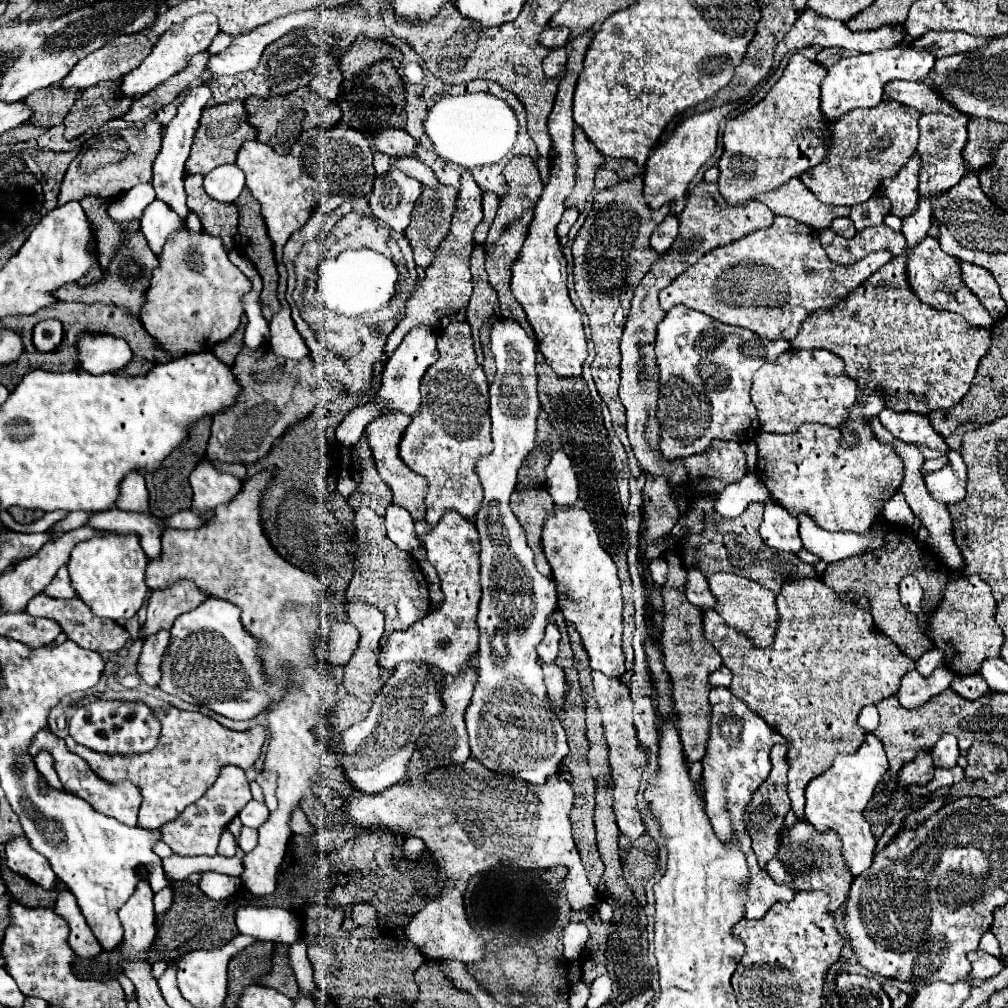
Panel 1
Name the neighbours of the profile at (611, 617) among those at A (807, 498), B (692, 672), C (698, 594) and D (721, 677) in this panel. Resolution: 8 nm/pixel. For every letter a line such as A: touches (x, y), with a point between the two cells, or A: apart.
A: apart
B: apart
C: apart
D: apart

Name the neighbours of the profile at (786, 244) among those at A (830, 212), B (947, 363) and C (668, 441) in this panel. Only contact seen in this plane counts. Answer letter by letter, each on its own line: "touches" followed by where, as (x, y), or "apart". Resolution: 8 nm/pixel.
A: touches (798, 220)
B: touches (839, 299)
C: touches (728, 324)

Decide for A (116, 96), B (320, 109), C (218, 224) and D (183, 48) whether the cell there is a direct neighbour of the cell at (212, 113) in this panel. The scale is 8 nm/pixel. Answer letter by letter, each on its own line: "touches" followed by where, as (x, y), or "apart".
A: apart
B: touches (248, 119)
C: touches (195, 173)
D: apart

